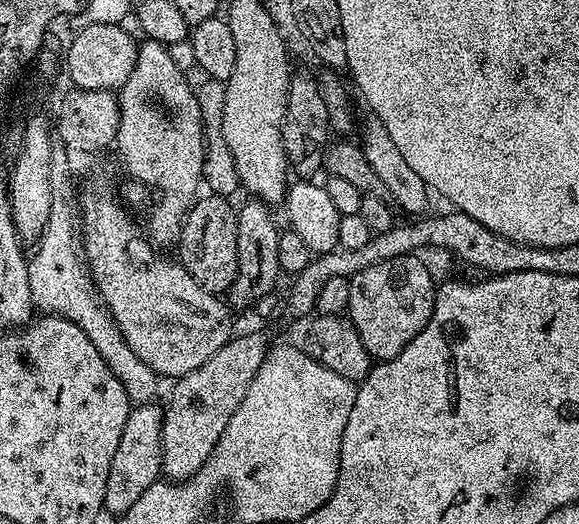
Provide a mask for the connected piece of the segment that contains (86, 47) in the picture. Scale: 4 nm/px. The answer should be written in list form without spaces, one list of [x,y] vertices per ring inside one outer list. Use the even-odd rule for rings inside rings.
[[[96,23],[94,26],[84,27],[75,32],[72,39],[64,49],[64,73],[70,76],[69,84],[75,89],[87,89],[88,91],[104,91],[105,89],[117,91],[124,83],[128,83],[128,75],[132,75],[132,67],[136,67],[139,42],[134,41],[132,34],[121,24],[109,25],[108,23]]]

